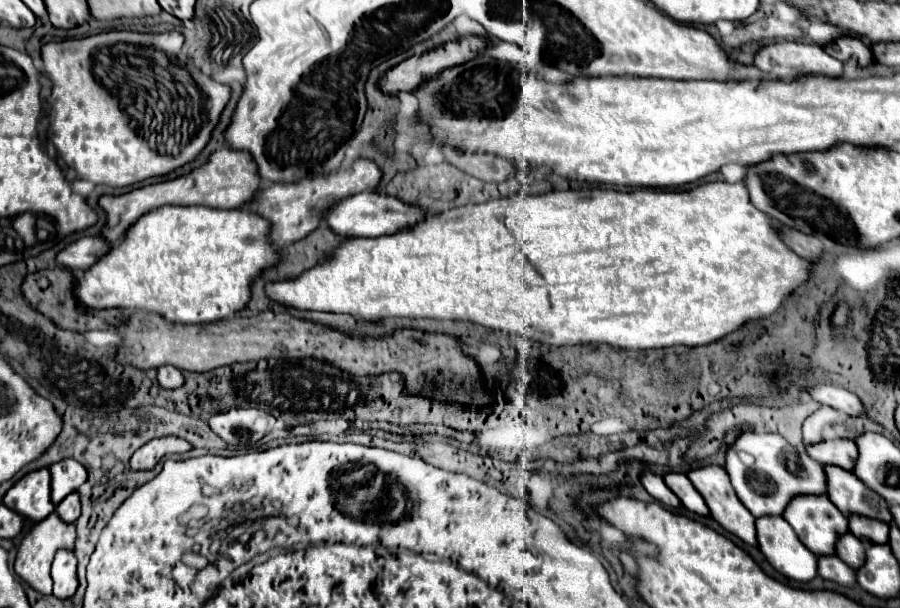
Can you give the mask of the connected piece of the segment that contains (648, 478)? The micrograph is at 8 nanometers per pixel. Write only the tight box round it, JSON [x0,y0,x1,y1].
[642,472,680,506]

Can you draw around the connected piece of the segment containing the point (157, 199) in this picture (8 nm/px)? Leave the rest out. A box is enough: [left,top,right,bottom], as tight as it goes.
[98,148,260,242]

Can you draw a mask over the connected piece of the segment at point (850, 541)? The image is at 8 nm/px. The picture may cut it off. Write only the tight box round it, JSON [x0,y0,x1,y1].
[836,532,864,568]

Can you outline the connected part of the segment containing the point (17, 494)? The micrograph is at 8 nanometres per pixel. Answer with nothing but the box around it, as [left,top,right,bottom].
[4,468,54,520]

